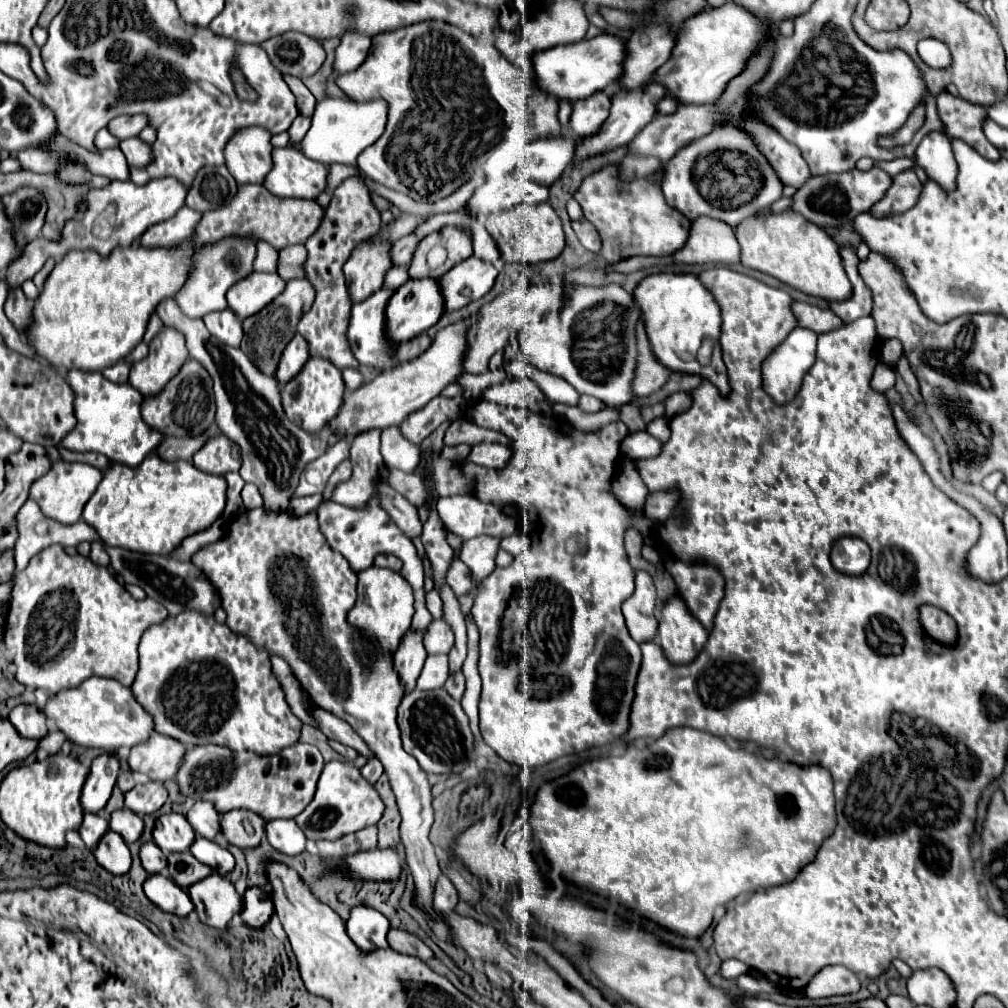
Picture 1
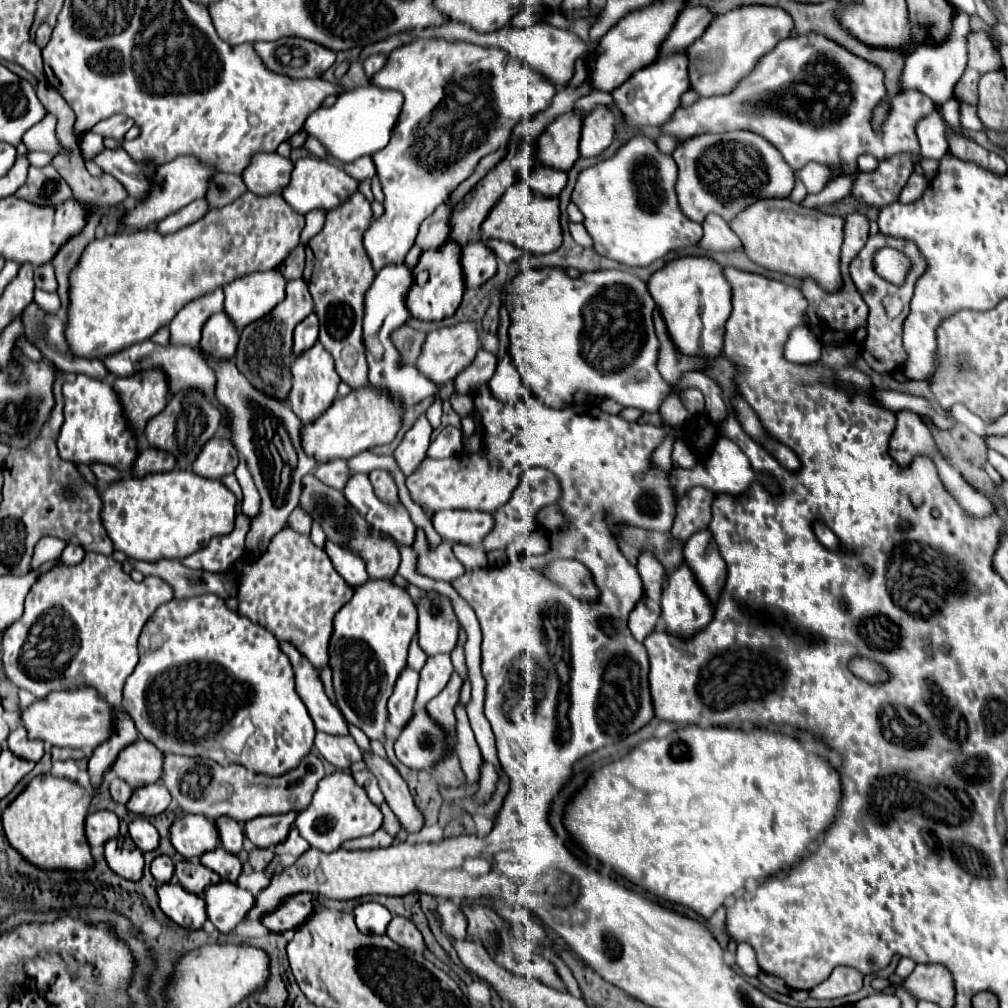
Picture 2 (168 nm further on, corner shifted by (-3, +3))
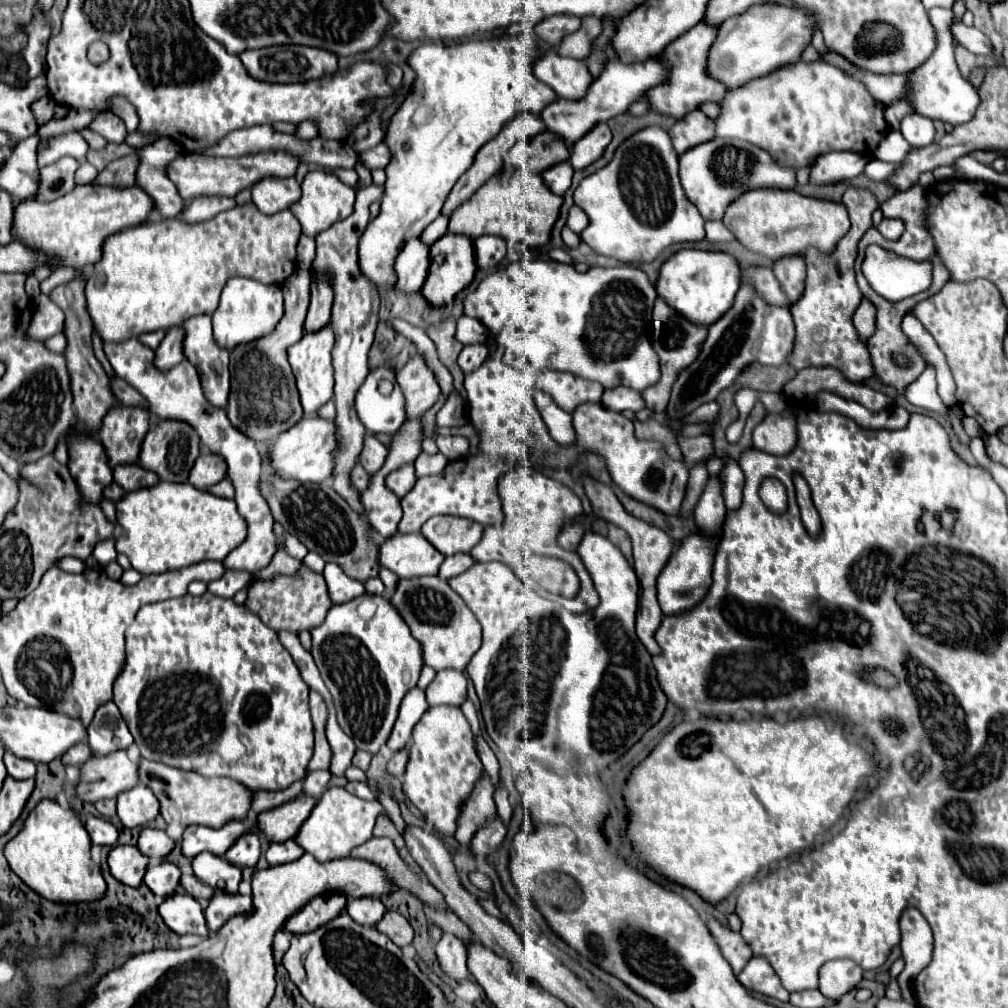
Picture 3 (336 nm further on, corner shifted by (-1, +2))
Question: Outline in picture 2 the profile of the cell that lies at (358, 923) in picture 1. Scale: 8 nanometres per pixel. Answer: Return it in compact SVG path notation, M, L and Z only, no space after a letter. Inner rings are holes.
M376 902L358 904L354 908L354 916L356 916L358 930L366 934L384 934L388 922L392 920L392 914Z

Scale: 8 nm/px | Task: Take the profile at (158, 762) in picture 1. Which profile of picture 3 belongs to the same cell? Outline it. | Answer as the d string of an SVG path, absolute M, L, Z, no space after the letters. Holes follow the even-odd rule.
M114 751L104 757L92 757L82 765L82 779L76 787L80 799L96 803L98 799L118 797L140 781L138 761L130 761L126 751Z

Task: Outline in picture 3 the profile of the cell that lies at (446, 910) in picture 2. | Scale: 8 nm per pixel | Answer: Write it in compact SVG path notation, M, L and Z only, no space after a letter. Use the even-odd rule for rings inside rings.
M442 933L442 939L436 945L436 953L444 973L448 973L458 983L464 983L468 979L468 967L466 967L468 951L462 939L458 939L452 933Z

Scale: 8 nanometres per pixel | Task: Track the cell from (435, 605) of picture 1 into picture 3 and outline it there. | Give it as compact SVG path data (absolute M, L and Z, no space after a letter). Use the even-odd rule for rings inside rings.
M382 567L380 569L380 579L382 579L382 583L386 585L386 589L384 589L384 597L386 599L390 599L392 595L394 595L394 591L396 591L396 583L398 583L398 577L392 573L392 571L388 571L386 567Z

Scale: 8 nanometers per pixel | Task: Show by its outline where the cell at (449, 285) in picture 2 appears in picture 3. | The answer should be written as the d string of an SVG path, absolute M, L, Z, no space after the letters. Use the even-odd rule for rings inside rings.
M446 233L444 237L440 237L432 247L430 247L430 257L438 257L442 259L440 265L432 263L428 269L428 277L426 283L422 287L422 295L428 301L428 305L432 307L448 307L454 297L470 285L470 281L474 279L474 271L476 271L476 263L474 263L474 249L472 249L472 239L464 239L464 235L452 235Z

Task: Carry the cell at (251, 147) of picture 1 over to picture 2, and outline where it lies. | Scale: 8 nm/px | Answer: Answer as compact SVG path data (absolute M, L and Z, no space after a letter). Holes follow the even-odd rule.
M256 154L252 164L244 170L242 178L248 190L258 196L282 194L290 182L292 168L292 160L278 154Z

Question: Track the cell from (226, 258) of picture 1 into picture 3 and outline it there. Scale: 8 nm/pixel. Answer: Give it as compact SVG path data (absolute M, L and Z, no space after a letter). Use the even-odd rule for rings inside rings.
M182 325L166 331L162 345L156 349L156 367L170 369L184 359L184 329Z

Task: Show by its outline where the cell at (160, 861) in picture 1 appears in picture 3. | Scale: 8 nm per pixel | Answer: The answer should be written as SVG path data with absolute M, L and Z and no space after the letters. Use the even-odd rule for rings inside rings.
M162 861L158 865L154 863L148 865L144 875L144 883L158 897L168 897L174 891L178 891L178 885L180 885L178 881L180 881L180 869L168 861Z

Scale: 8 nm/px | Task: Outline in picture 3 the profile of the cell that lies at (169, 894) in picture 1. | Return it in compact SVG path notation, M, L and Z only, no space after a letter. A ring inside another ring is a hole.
M174 893L164 899L158 907L164 923L178 935L196 933L200 937L208 935L204 911L196 899L188 893Z

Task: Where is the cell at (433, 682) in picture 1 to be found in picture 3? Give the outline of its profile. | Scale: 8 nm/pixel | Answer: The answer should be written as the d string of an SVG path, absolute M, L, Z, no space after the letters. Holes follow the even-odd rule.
M442 669L426 689L428 705L462 705L466 699L466 677L456 669Z

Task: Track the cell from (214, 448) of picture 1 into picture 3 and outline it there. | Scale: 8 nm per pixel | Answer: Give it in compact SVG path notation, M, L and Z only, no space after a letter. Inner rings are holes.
M206 451L196 459L188 481L198 489L210 489L212 485L216 485L226 477L226 471L228 471L228 465L224 463L224 457L220 457L218 453Z

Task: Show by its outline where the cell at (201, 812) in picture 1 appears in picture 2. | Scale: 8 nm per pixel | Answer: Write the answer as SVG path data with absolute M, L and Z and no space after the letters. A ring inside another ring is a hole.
M218 818L216 820L218 832L220 832L220 842L222 846L230 852L230 854L240 854L242 852L242 844L244 844L244 830L242 824L230 820L230 818Z

